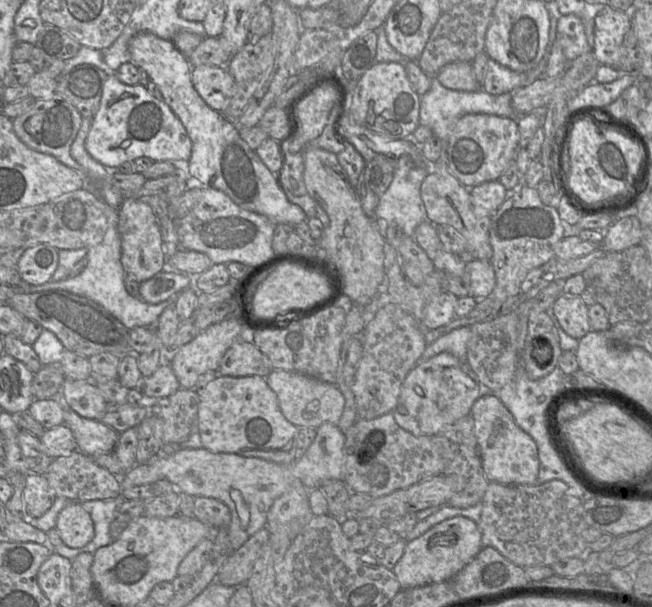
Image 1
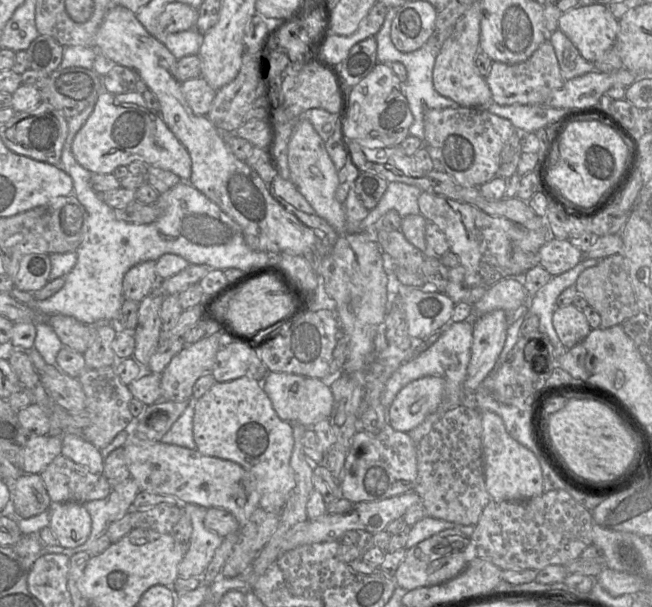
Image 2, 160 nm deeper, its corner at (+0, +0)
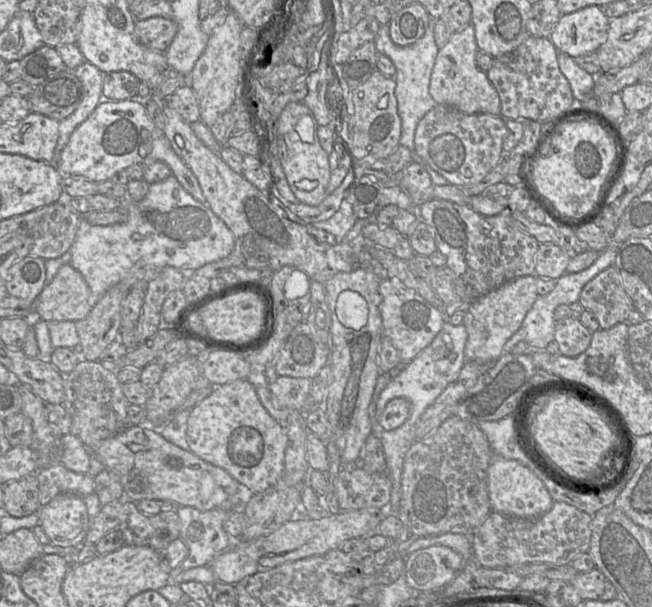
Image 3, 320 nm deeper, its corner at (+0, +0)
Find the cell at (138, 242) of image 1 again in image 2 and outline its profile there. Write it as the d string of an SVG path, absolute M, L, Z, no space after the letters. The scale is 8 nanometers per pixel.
M146 261L131 267L122 283L123 299L140 303L144 297L157 289L159 278L155 271L156 261Z

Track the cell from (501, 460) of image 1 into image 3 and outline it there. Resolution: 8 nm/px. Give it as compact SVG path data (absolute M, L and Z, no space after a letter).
M493 451L488 467L488 493L492 511L521 519L537 518L554 504L543 482L528 467Z

